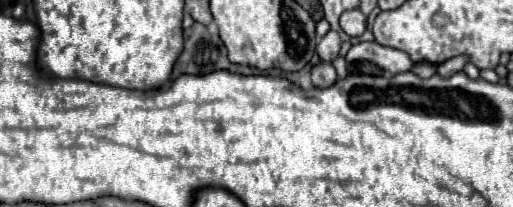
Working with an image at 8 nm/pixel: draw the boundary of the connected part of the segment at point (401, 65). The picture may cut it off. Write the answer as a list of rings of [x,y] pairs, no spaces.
[[[375,41],[353,45],[347,53],[347,63],[353,63],[353,61],[371,61],[371,63],[383,67],[385,71],[389,71],[393,75],[409,71],[415,65],[413,59],[405,51],[385,47],[385,45],[379,45]]]

